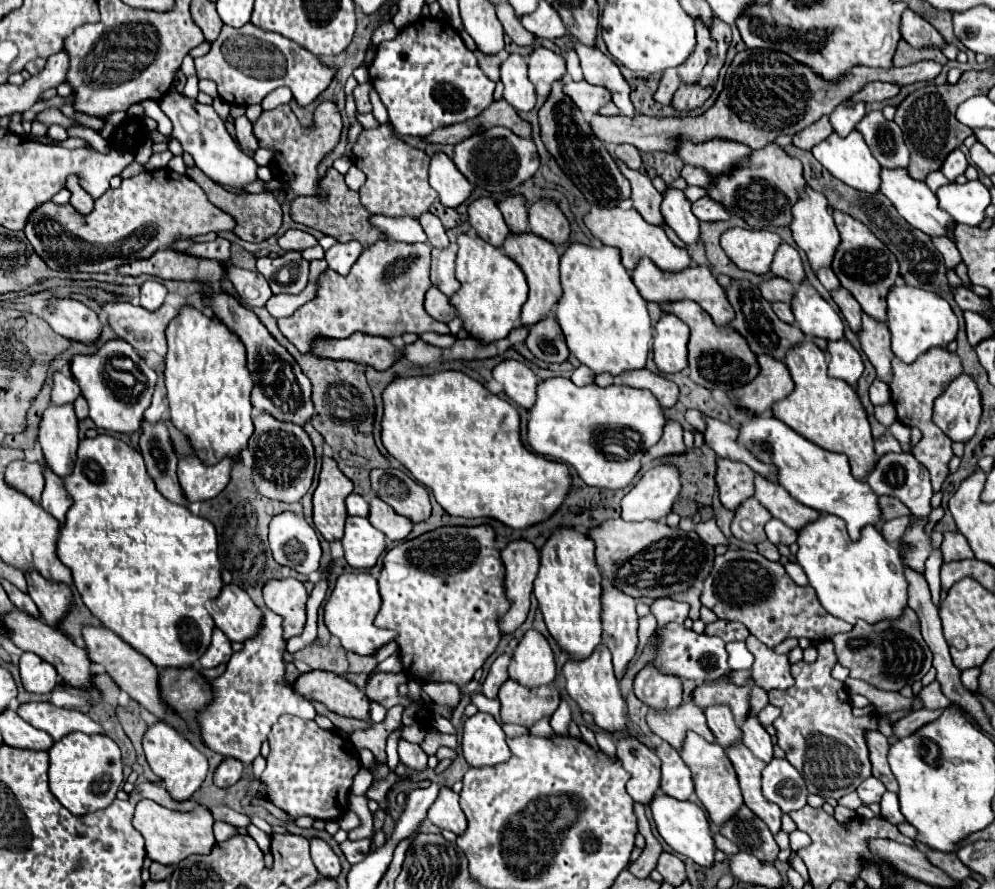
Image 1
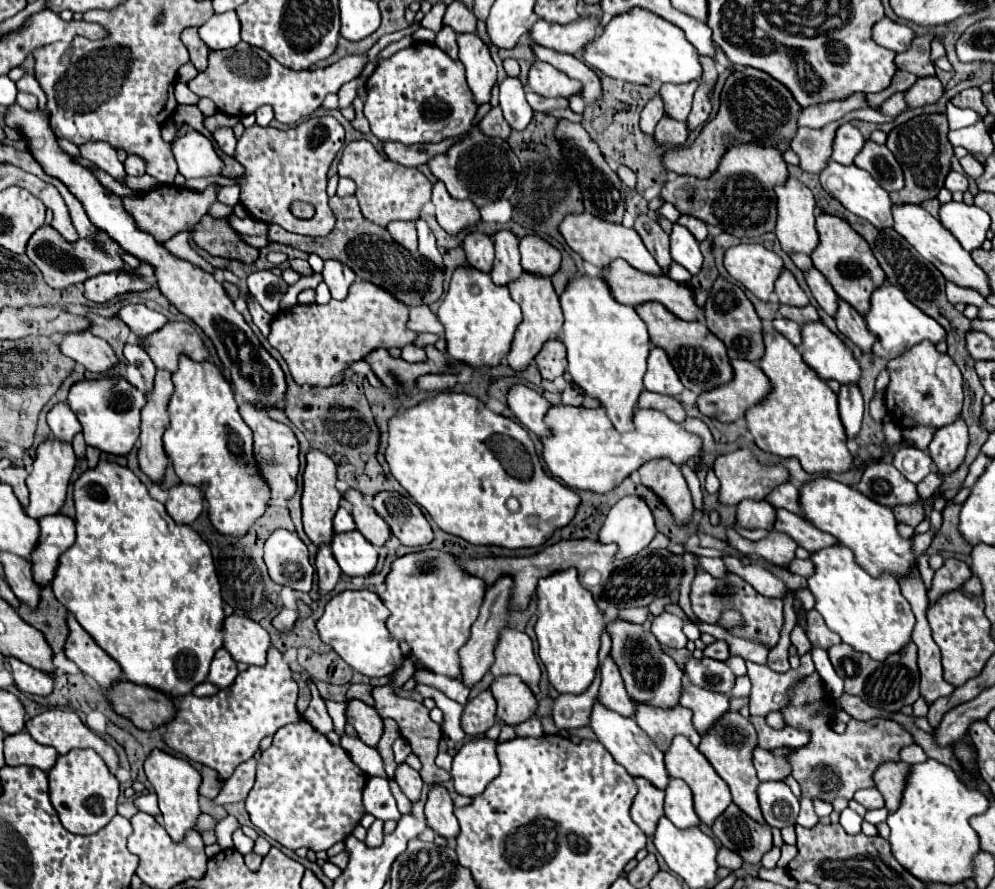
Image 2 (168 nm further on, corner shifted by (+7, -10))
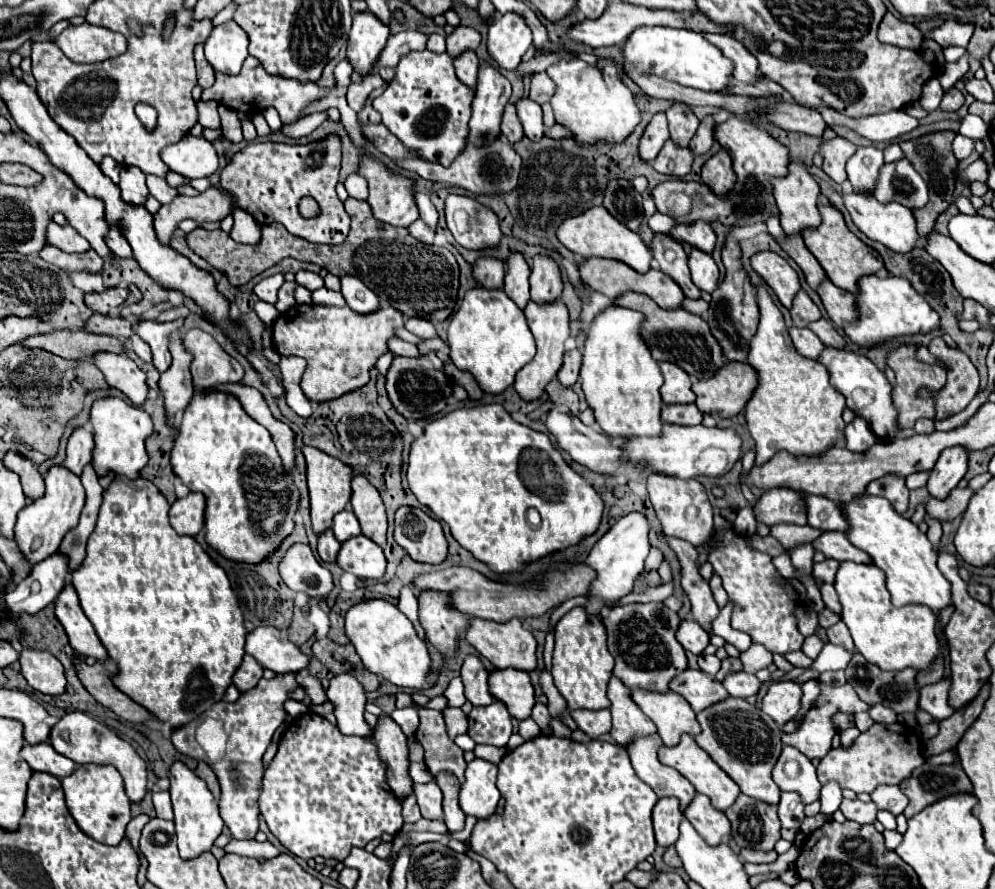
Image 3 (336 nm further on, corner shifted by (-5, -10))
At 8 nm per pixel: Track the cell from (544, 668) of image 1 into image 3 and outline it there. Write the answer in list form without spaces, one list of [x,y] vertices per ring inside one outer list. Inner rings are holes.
[[[473,617],[467,625],[467,635],[465,635],[467,643],[471,647],[475,647],[485,659],[489,659],[495,669],[507,669],[507,667],[513,667],[513,669],[521,669],[521,671],[533,671],[535,665],[537,665],[537,641],[533,637],[531,631],[527,631],[521,621],[515,617],[515,619],[509,619],[509,621],[503,621],[503,623],[497,623],[497,621],[485,621],[485,619],[477,619]]]

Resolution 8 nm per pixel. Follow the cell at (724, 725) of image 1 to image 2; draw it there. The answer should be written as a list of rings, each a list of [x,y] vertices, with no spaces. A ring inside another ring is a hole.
[[[689,685],[683,689],[679,703],[693,711],[693,725],[699,731],[699,735],[705,735],[715,725],[715,721],[729,711],[727,695],[711,693],[695,685]]]

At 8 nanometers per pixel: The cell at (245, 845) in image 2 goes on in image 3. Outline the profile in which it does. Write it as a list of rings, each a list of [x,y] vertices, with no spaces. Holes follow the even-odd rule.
[[[293,673],[277,675],[273,679],[261,679],[257,687],[241,693],[241,697],[235,703],[219,701],[213,705],[213,709],[209,709],[205,713],[207,717],[215,717],[225,723],[225,731],[229,735],[229,741],[227,741],[229,751],[225,755],[227,761],[211,761],[205,755],[201,745],[195,741],[197,721],[173,731],[173,735],[171,735],[171,741],[177,751],[181,751],[183,755],[189,755],[193,759],[205,761],[215,771],[219,785],[221,785],[219,815],[225,821],[225,825],[229,827],[233,839],[253,839],[259,831],[259,795],[261,795],[261,781],[263,781],[263,773],[265,773],[263,753],[269,747],[275,729],[285,723],[287,713],[283,709],[283,701],[287,701],[289,693],[297,687],[299,685],[297,685]]]

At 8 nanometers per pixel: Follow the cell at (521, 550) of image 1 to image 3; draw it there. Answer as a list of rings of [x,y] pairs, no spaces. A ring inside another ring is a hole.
[[[469,655],[461,667],[461,679],[465,685],[465,697],[475,707],[485,707],[495,701],[489,693],[487,677],[489,673],[485,671],[483,663],[475,655]]]

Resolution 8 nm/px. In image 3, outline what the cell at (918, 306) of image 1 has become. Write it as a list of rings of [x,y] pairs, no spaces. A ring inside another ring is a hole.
[[[895,275],[861,277],[859,291],[855,295],[855,305],[857,305],[857,321],[845,323],[843,329],[847,337],[859,345],[875,345],[891,337],[931,333],[935,327],[939,327],[939,315],[929,307],[929,303],[925,303],[925,299],[903,277],[895,277]]]

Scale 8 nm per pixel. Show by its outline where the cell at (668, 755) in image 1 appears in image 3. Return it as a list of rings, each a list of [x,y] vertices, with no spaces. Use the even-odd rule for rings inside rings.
[[[701,793],[695,795],[695,799],[691,801],[691,805],[685,811],[685,817],[711,847],[717,847],[717,845],[725,843],[727,839],[731,839],[729,819],[725,817],[723,811],[717,811],[711,805],[711,799],[707,799]]]

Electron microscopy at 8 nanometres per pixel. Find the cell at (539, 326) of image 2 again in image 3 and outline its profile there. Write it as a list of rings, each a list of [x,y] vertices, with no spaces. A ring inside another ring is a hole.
[[[529,301],[529,305],[525,307],[525,317],[527,317],[529,329],[535,337],[535,343],[537,343],[537,355],[529,365],[525,365],[519,371],[513,387],[523,401],[535,401],[545,393],[547,383],[557,377],[557,371],[563,365],[565,341],[569,337],[569,313],[567,313],[567,307],[561,301],[555,301],[551,305],[537,305],[537,303]]]

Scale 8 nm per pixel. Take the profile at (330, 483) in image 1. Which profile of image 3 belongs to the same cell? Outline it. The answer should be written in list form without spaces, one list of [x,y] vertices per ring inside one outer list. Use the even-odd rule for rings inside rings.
[[[303,447],[301,451],[305,455],[305,465],[307,465],[307,487],[309,487],[309,497],[311,497],[313,531],[323,533],[325,529],[331,527],[333,515],[343,511],[345,505],[349,503],[349,497],[351,497],[351,485],[349,483],[353,479],[353,471],[343,461],[329,457],[327,453],[323,453],[315,447]]]

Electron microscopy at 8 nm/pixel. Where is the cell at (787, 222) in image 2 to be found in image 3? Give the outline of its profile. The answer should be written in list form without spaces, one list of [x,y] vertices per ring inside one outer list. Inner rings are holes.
[[[791,161],[787,169],[787,175],[771,179],[771,185],[781,227],[791,235],[821,223],[817,211],[817,197],[821,191],[803,161]]]

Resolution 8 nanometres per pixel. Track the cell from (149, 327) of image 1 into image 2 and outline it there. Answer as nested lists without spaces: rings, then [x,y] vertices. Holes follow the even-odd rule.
[[[169,321],[167,325],[163,325],[163,329],[143,339],[137,339],[135,343],[151,355],[151,361],[157,365],[157,369],[167,369],[171,373],[177,369],[177,357],[181,353],[201,361],[209,357],[209,353],[203,349],[201,337],[197,335],[195,327],[189,323]]]

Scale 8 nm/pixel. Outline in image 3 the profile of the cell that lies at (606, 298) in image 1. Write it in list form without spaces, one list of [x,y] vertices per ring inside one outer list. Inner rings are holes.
[[[609,305],[591,323],[583,347],[583,393],[587,405],[593,409],[597,425],[609,437],[633,439],[641,435],[659,435],[663,427],[663,401],[659,395],[663,377],[647,345],[643,343],[643,339],[639,339],[641,323],[643,315],[639,311]]]

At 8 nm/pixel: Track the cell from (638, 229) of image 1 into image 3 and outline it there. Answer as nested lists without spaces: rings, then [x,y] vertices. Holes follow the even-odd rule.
[[[591,207],[585,213],[577,217],[565,219],[557,227],[557,239],[573,253],[583,255],[583,257],[605,257],[605,259],[615,259],[625,265],[629,265],[635,271],[647,273],[651,269],[651,251],[645,247],[641,237],[627,229],[623,223],[613,219],[605,207]]]

